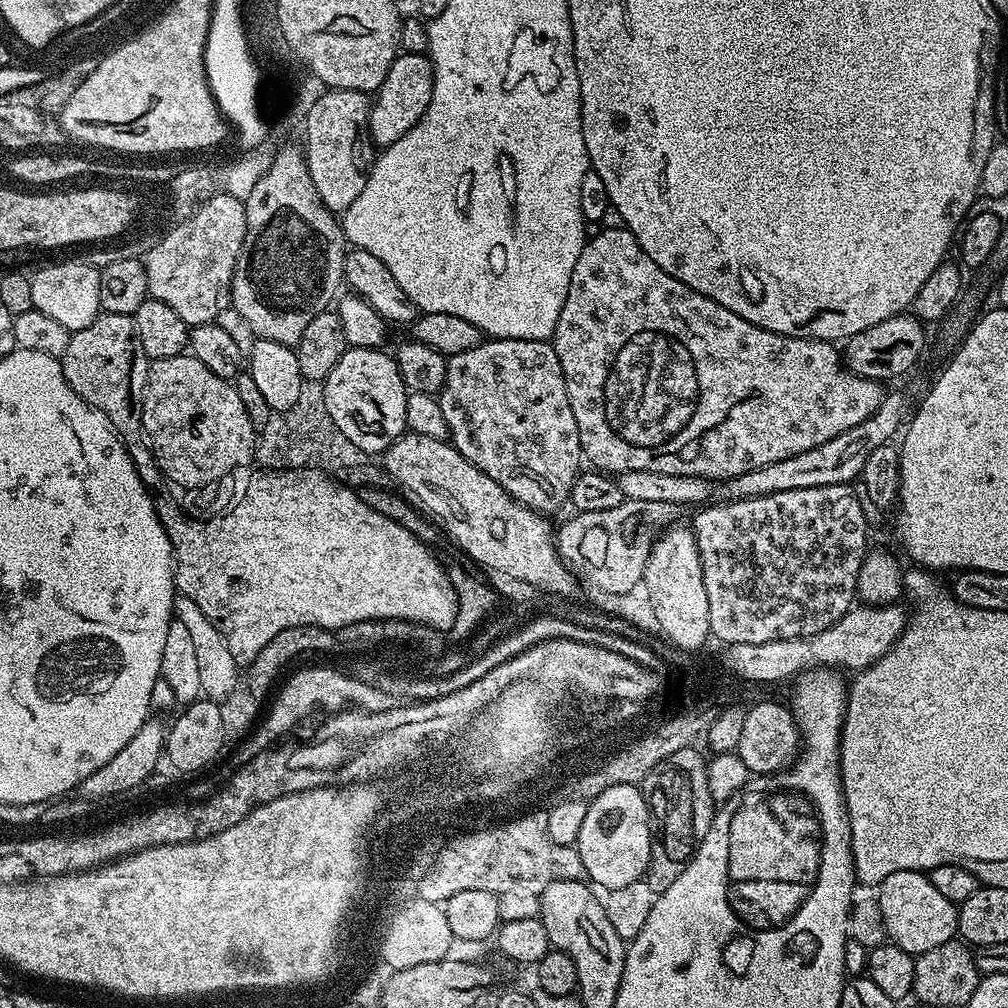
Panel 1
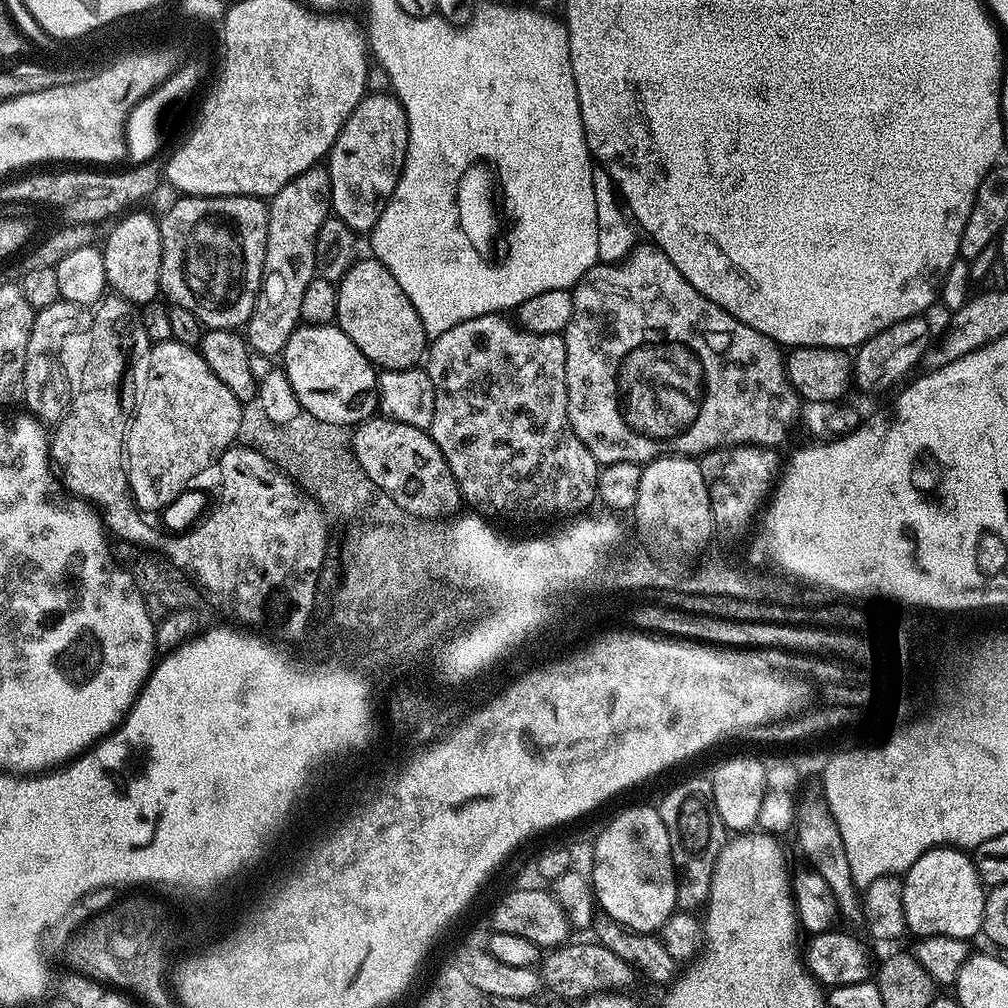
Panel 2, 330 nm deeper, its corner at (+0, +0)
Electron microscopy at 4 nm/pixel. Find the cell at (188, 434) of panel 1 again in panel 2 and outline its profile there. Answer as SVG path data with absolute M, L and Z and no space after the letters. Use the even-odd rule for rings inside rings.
M162 340L153 343L146 353L148 359L148 369L144 372L144 385L140 388L140 401L136 404L136 413L132 416L132 425L127 425L126 439L122 445L123 455L126 457L126 467L128 469L128 489L132 492L132 500L136 507L145 514L160 512L163 508L168 508L184 491L188 488L188 483L195 476L200 476L212 463L219 461L223 452L233 447L237 443L240 434L240 423L242 422L242 405L234 394L230 394L230 389L225 386L219 378L214 375L214 370L206 366L206 362L200 357L199 351L193 345L179 344L176 340Z

